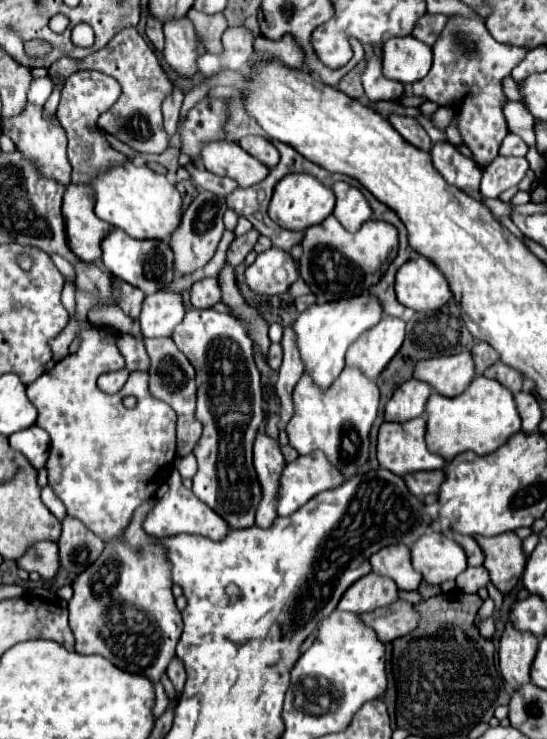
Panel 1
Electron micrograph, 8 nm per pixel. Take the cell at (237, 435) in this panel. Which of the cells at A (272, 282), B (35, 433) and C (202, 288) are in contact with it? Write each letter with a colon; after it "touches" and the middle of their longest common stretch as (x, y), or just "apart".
A: apart
B: apart
C: touches (201, 308)

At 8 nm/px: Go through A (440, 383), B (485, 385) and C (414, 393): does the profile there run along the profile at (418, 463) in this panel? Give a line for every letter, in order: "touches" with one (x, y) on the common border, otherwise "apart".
A: apart
B: touches (427, 442)
C: touches (404, 421)

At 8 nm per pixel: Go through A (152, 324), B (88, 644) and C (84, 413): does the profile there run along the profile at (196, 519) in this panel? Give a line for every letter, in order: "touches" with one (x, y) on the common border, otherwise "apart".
A: apart
B: touches (145, 517)
C: touches (168, 477)

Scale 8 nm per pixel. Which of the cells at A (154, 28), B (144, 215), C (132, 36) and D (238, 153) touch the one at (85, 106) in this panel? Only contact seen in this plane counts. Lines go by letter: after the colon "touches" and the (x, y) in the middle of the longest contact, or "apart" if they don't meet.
A: apart
B: touches (105, 166)
C: touches (112, 104)
D: apart

